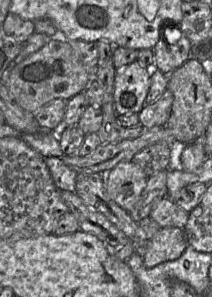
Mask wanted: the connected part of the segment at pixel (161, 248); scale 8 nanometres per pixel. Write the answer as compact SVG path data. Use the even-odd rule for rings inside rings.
M164 227L143 247L144 264L148 268L178 259L188 246L183 228Z

